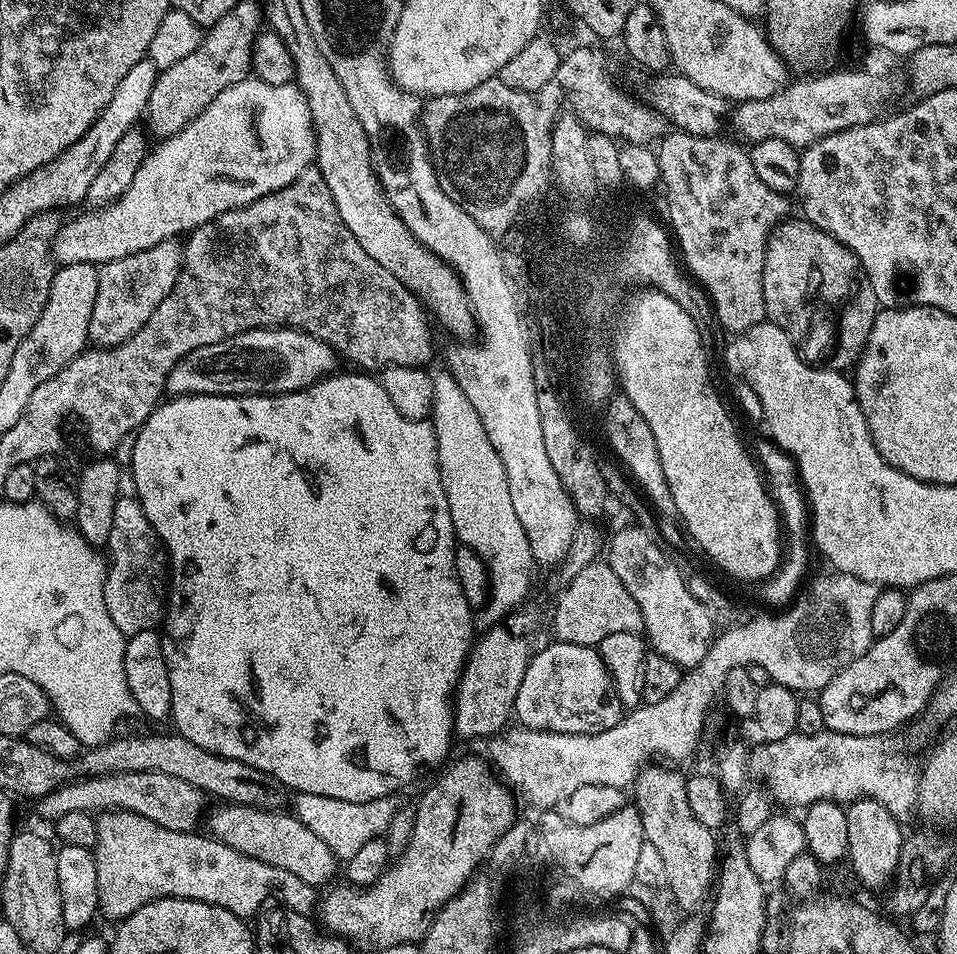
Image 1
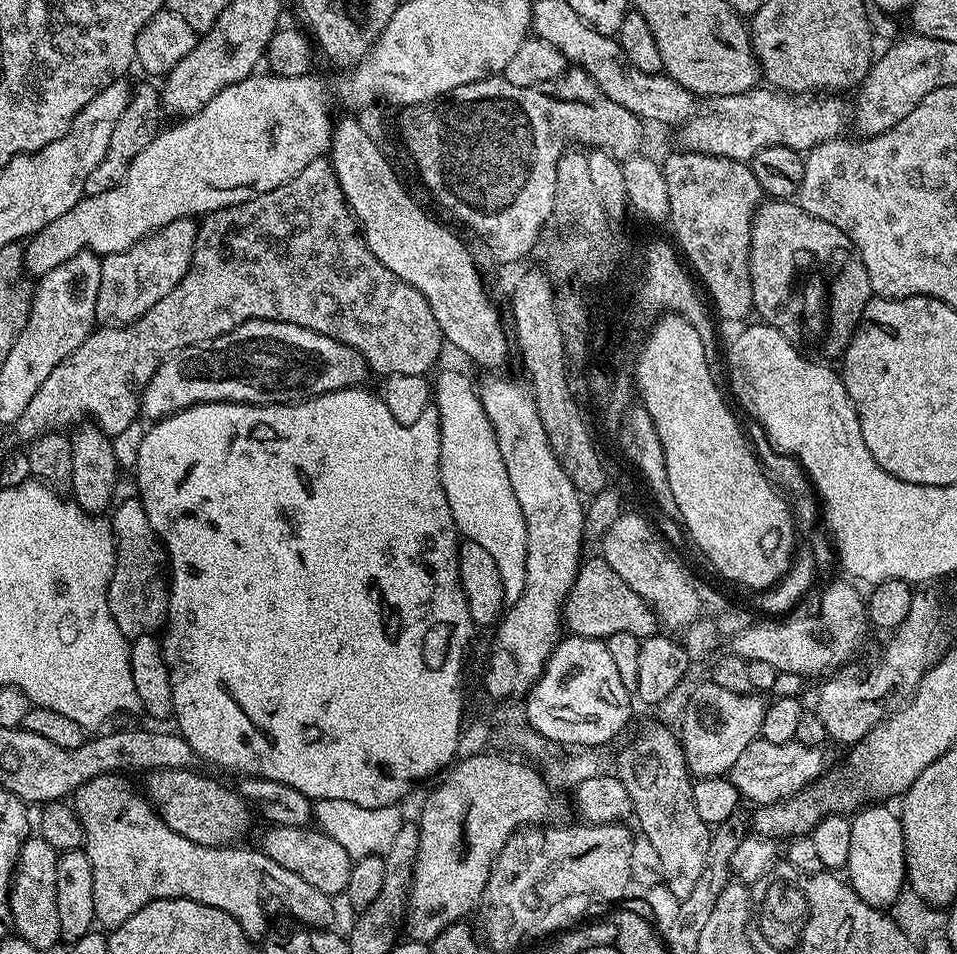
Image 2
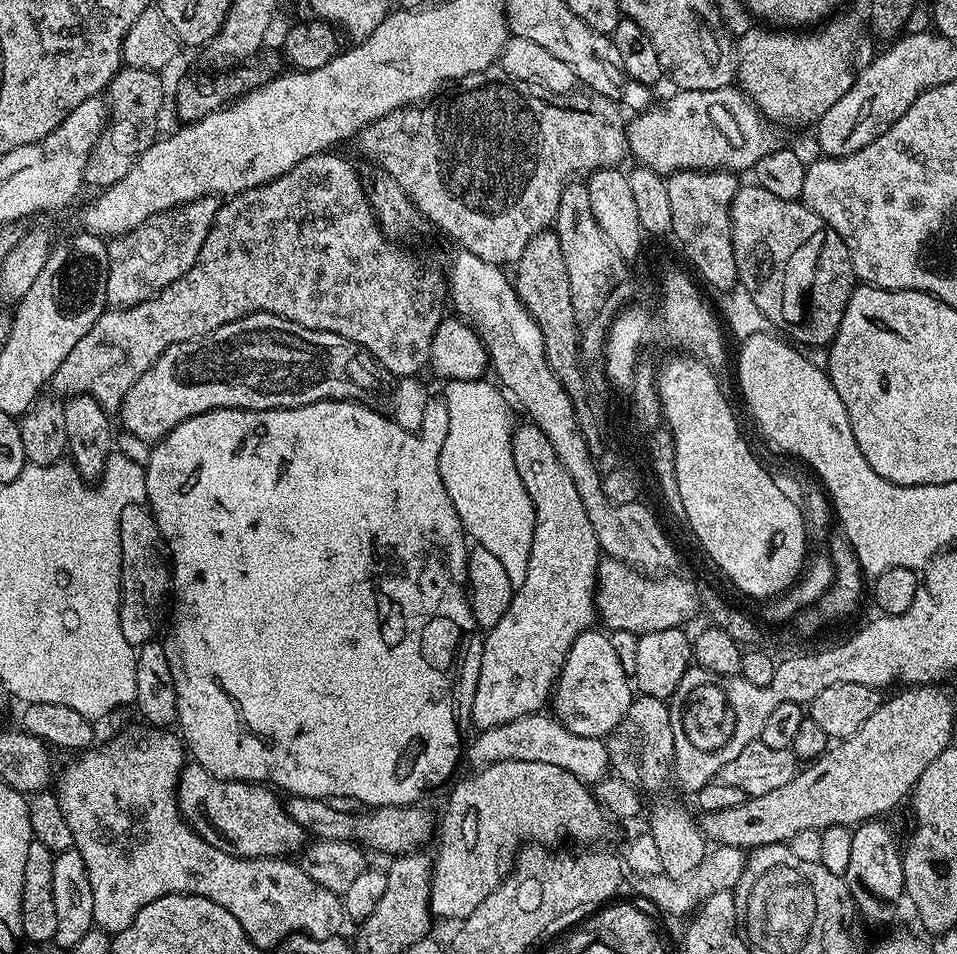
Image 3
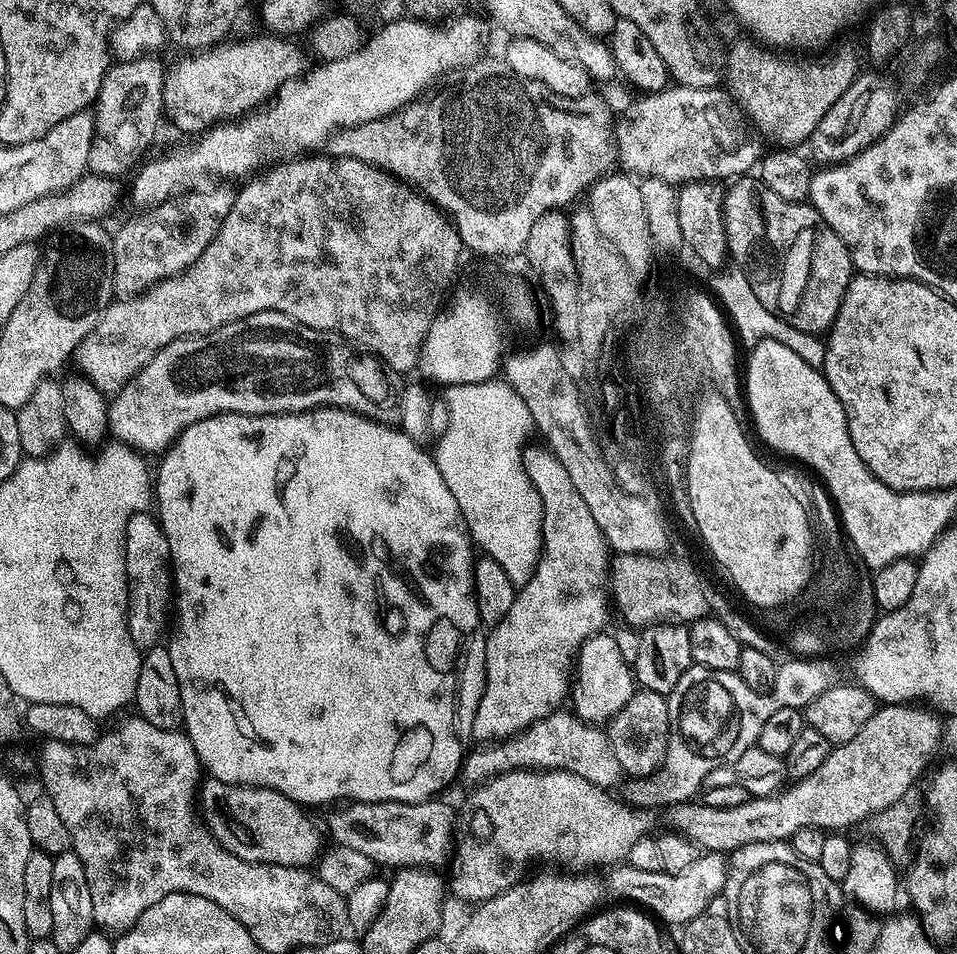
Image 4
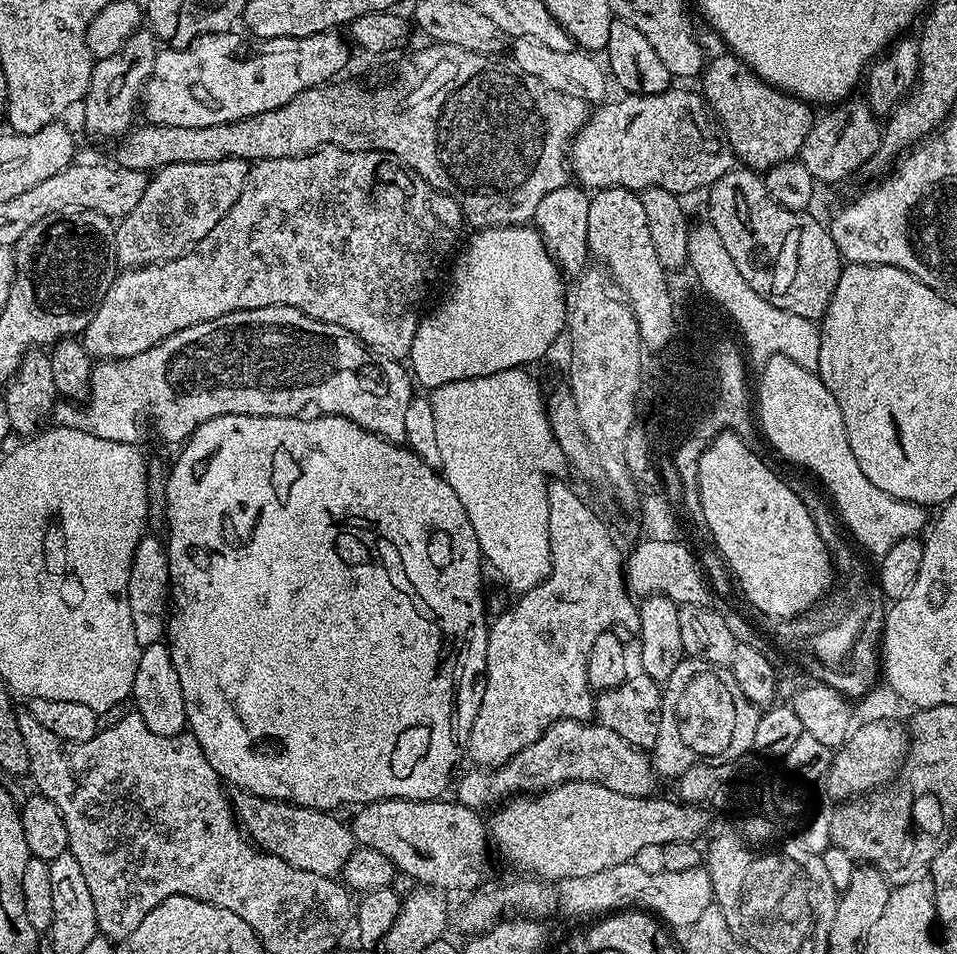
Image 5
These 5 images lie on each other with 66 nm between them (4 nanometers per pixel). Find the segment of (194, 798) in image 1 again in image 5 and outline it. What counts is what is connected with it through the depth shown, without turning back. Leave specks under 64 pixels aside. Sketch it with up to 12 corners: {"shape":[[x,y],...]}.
{"shape":[[237,791],[259,851],[339,877],[357,842],[327,811]]}

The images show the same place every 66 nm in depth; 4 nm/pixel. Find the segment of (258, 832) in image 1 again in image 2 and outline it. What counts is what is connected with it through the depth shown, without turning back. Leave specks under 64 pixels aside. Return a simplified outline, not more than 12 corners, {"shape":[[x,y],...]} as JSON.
{"shape":[[272,826],[262,851],[333,898],[354,859],[315,827]]}

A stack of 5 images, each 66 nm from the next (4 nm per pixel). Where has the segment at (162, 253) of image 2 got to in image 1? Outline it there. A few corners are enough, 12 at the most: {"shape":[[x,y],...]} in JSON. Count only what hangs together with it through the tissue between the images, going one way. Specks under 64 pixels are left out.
{"shape":[[176,238],[99,265],[89,341],[113,348],[174,290]]}

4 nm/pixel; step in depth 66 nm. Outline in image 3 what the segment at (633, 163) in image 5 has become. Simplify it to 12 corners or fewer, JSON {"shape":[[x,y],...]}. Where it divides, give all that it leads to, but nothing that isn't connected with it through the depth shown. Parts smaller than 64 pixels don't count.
{"shape":[[739,87],[676,90],[627,121],[661,174],[737,174],[778,147]]}

